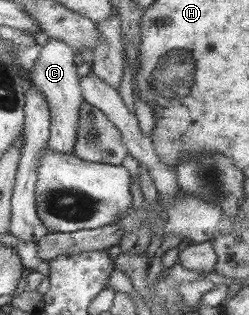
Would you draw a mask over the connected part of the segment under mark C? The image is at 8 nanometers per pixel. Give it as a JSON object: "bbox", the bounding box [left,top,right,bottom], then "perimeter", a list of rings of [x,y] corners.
{"bbox":[28,37,83,153],"perimeter":[[[43,37],[40,56],[31,68],[28,77],[46,97],[51,114],[51,127],[47,146],[56,152],[72,153],[76,140],[76,125],[78,122],[78,109],[82,104],[83,96],[79,85],[79,75],[76,72],[77,64],[74,63],[76,51],[60,39]]]}

